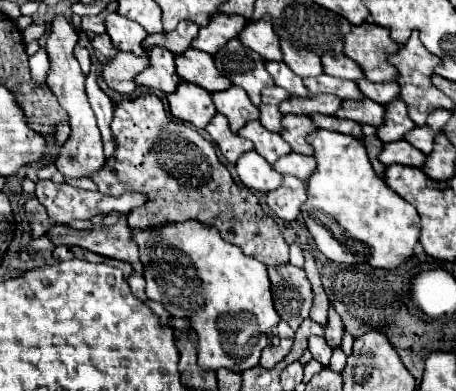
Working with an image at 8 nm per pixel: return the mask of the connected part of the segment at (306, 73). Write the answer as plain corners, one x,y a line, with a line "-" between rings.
280,41
280,49
282,49
282,61
294,71
298,73
298,77
316,77
322,75
322,65
320,65
320,57
316,53
310,51
300,51
294,49
288,41

